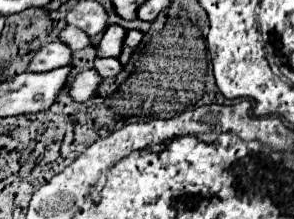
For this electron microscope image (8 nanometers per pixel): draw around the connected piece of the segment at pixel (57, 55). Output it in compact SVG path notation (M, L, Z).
M60 41L48 43L48 45L42 45L34 53L34 57L28 65L28 71L46 73L46 71L58 69L58 67L66 67L70 63L70 59L72 59L72 51L66 45L62 45Z

